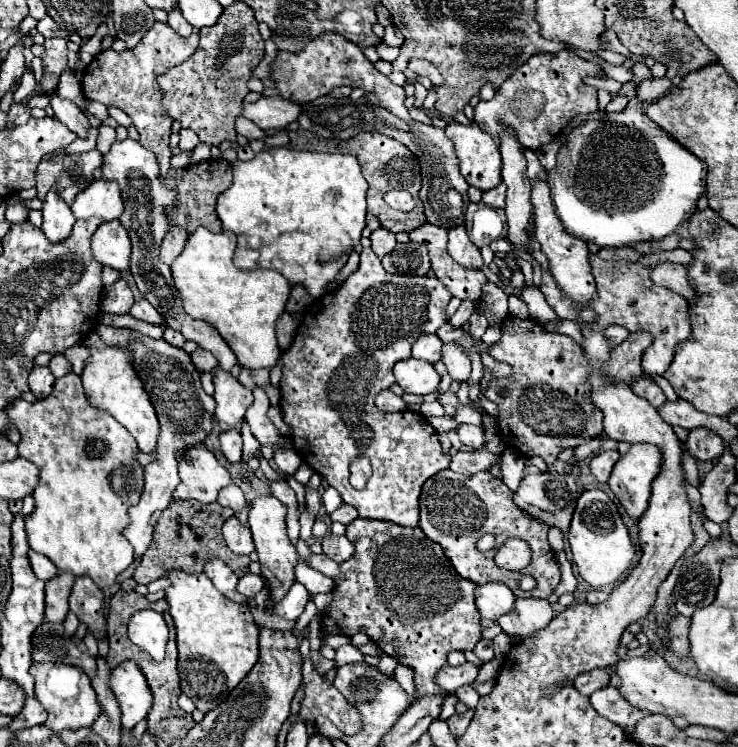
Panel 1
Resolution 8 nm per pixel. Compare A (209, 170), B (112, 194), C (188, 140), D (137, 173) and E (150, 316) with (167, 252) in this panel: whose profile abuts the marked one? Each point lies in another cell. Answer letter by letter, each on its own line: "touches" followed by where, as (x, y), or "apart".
A: touches (183, 228)
B: apart
C: apart
D: touches (160, 247)
E: apart

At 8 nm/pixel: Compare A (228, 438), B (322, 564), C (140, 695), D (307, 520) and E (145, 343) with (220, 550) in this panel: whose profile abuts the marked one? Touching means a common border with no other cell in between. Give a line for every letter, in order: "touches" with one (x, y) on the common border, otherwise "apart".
A: apart
B: apart
C: apart
D: apart
E: touches (154, 527)

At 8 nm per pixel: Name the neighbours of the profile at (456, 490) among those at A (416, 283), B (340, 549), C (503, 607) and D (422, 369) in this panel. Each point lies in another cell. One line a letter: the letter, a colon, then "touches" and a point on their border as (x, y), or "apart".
A: touches (421, 490)
B: apart
C: touches (499, 582)
D: apart

